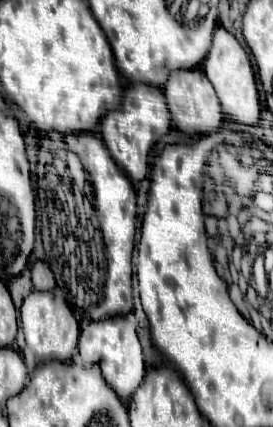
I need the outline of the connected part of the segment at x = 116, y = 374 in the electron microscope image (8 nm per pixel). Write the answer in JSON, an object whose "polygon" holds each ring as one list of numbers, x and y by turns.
{"polygon":[[110,316,110,318,102,318,98,322,90,322,80,332,78,354,86,366,96,364,96,362,100,364,102,376,116,390,116,394,120,398,130,398,132,392,140,386,140,382,144,378,142,346,140,346,138,334,136,334,136,326,126,316]]}

